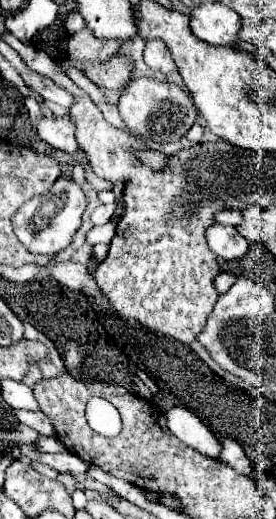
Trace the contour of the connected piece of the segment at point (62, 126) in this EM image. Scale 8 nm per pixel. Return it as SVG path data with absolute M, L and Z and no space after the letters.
M43 118L37 126L37 132L43 142L67 154L75 154L79 150L75 138L75 124L71 124L71 118Z

